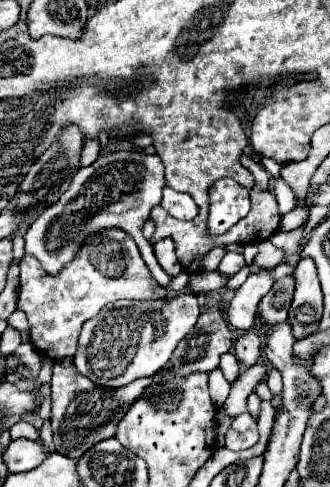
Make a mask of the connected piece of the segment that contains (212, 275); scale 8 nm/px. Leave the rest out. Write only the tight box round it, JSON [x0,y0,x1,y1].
[189,271,229,293]

